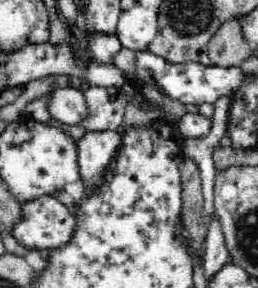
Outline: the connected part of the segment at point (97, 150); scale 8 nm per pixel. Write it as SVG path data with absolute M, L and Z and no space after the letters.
M87 131L78 141L80 178L87 193L97 192L101 188L102 176L109 168L109 162L117 156L123 145L120 136L119 131Z

